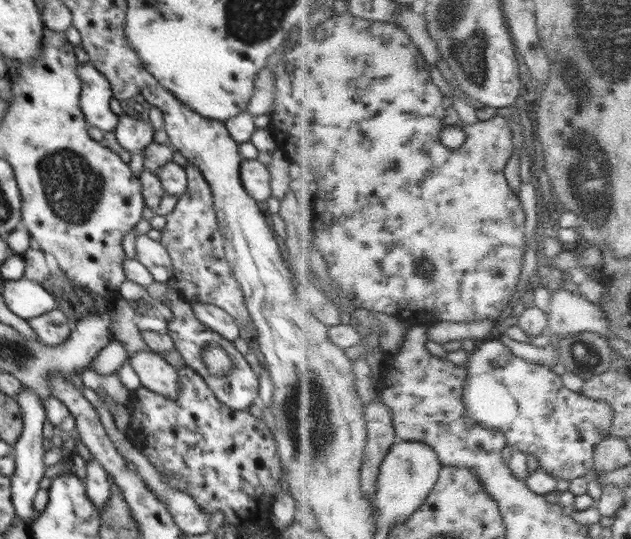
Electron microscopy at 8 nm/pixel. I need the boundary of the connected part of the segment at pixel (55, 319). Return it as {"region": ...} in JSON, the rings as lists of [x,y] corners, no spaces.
{"region":[[[58,308],[32,318],[28,323],[38,340],[47,346],[63,344],[71,334],[68,319]]]}

